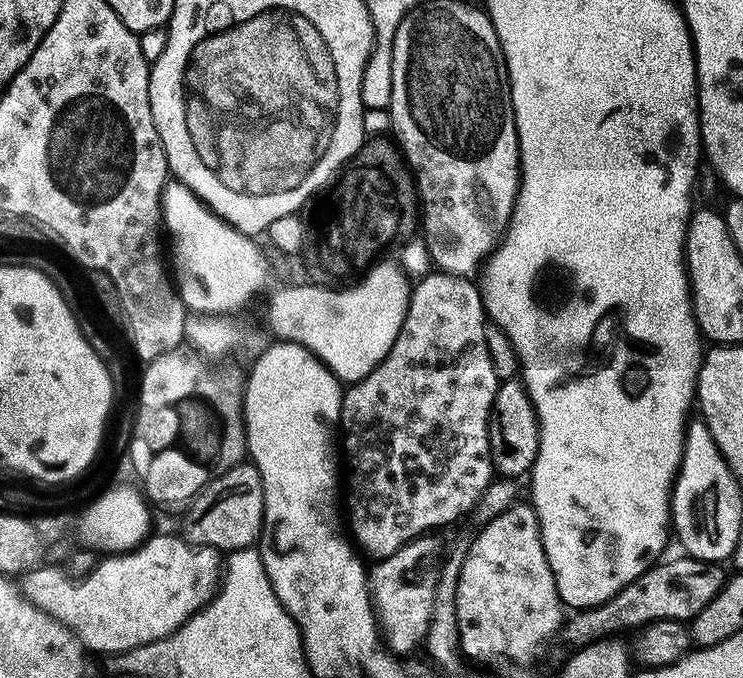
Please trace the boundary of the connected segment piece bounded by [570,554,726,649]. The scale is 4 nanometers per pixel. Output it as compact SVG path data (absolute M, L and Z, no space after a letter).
M683 554L677 555L677 560L665 559L663 562L657 563L655 566L648 569L647 572L641 574L641 576L634 582L630 582L622 591L619 592L614 598L610 598L605 604L599 604L593 608L582 608L573 611L570 616L570 624L572 620L572 645L573 649L584 648L588 644L592 644L596 640L603 640L611 637L613 634L620 634L623 628L636 628L635 630L643 629L645 624L653 624L659 620L682 620L685 622L691 622L698 614L702 614L702 610L706 610L706 606L710 606L710 602L714 602L714 598L718 598L718 594L724 588L726 583L726 575L724 576L723 567L720 564L707 564L701 560L695 560L692 556L685 556Z

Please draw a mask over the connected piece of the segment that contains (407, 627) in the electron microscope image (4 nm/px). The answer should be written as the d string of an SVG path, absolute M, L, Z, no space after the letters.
M425 534L422 536L415 536L409 544L402 546L398 550L394 550L394 554L390 554L389 556L377 559L375 563L373 563L376 565L374 565L373 568L371 565L370 571L368 572L368 586L372 589L372 603L376 606L376 614L380 622L382 635L388 647L397 654L412 652L416 647L419 649L421 645L423 645L425 638L427 638L428 634L431 633L434 628L434 626L432 626L432 611L434 611L436 608L436 587L438 587L440 584L440 559L442 559L444 556L444 544L436 536L439 535Z

